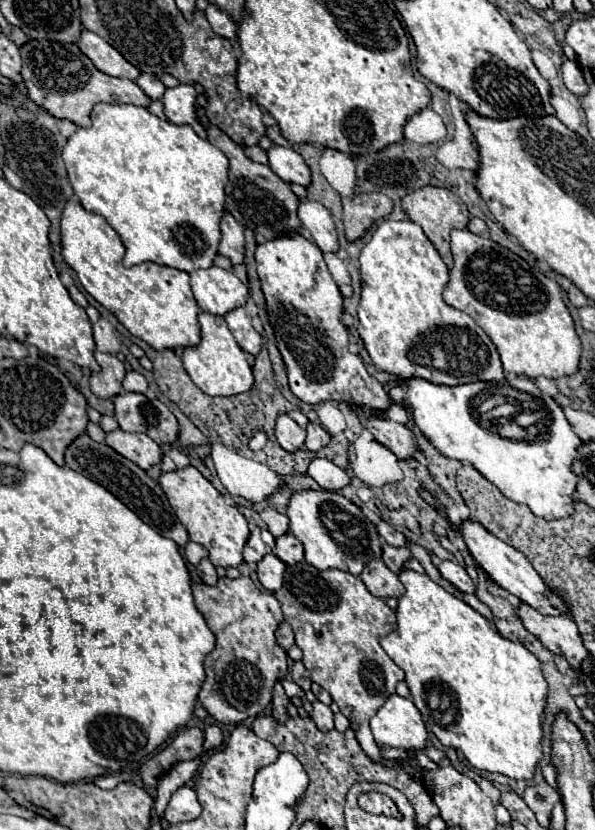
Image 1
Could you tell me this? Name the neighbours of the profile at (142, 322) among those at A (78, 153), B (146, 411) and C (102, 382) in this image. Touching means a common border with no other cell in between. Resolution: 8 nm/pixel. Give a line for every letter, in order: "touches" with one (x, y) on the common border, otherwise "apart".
A: touches (124, 244)
B: apart
C: apart

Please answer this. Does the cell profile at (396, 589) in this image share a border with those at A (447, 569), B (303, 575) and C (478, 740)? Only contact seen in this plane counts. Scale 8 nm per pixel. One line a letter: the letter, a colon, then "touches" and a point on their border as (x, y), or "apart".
A: apart
B: touches (368, 589)
C: touches (402, 585)

